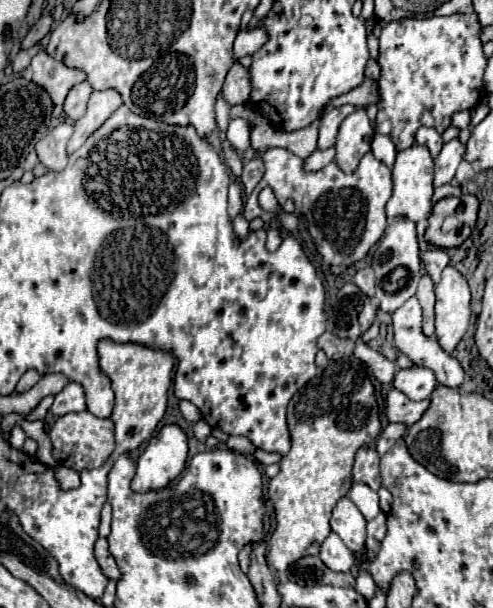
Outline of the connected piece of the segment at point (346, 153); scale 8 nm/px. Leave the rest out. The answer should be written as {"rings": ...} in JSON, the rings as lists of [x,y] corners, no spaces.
{"rings":[[[355,109],[339,127],[337,135],[337,155],[335,163],[345,171],[353,173],[365,153],[371,151],[371,141],[373,141],[373,127],[363,109]]]}

